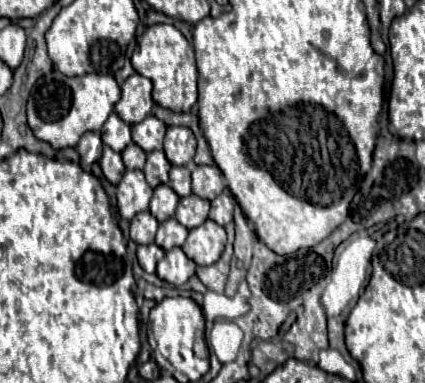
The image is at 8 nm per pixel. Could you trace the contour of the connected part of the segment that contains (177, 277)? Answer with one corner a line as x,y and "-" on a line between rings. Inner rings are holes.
171,248
157,264
157,276
169,284
181,286
195,274
195,268
197,264
189,260
181,248

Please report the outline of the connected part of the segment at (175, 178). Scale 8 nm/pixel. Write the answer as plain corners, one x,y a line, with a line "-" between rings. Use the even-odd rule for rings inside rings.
173,166
169,172
169,186
179,196
189,196
191,194
191,170
189,170
189,166

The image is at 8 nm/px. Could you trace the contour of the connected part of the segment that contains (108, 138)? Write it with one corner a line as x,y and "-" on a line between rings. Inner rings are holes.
113,112
101,128
101,138
103,144
111,146
117,152
123,152
125,146
131,142
131,126

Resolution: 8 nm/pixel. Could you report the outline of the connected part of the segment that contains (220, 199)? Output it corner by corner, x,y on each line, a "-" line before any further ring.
219,194
213,202
211,202
211,212
209,218
215,220
217,224
225,226
233,220
233,200
227,194

